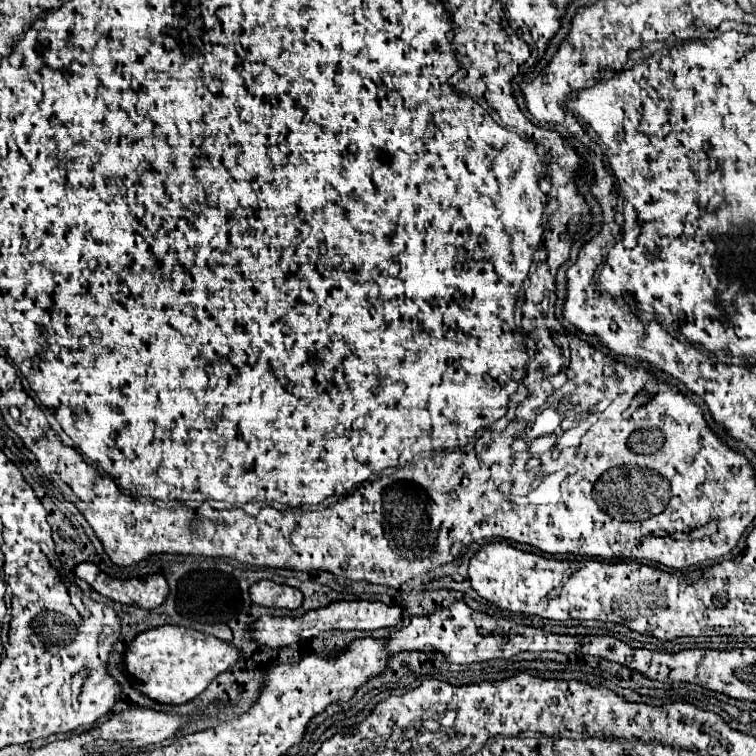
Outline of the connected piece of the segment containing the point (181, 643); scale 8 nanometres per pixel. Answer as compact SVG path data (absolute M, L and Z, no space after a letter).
M163 625L135 637L125 653L125 669L143 695L159 703L179 705L205 691L219 673L237 663L237 657L241 657L241 653L227 641L217 641L217 637L181 625Z

